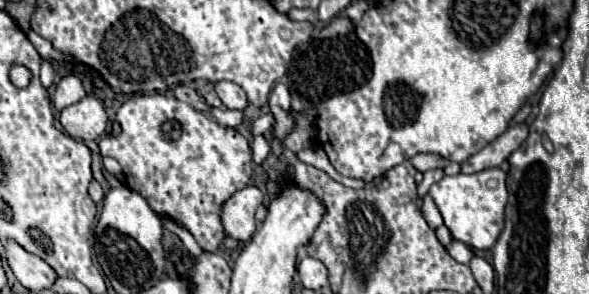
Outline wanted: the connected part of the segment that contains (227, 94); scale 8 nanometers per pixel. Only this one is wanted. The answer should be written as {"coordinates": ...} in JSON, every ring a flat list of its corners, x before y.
{"coordinates":[[220,81,216,83,216,93,222,99,222,103,228,109,236,109,236,111,244,111,248,107,248,97,244,93,242,87,230,83,230,81]]}

